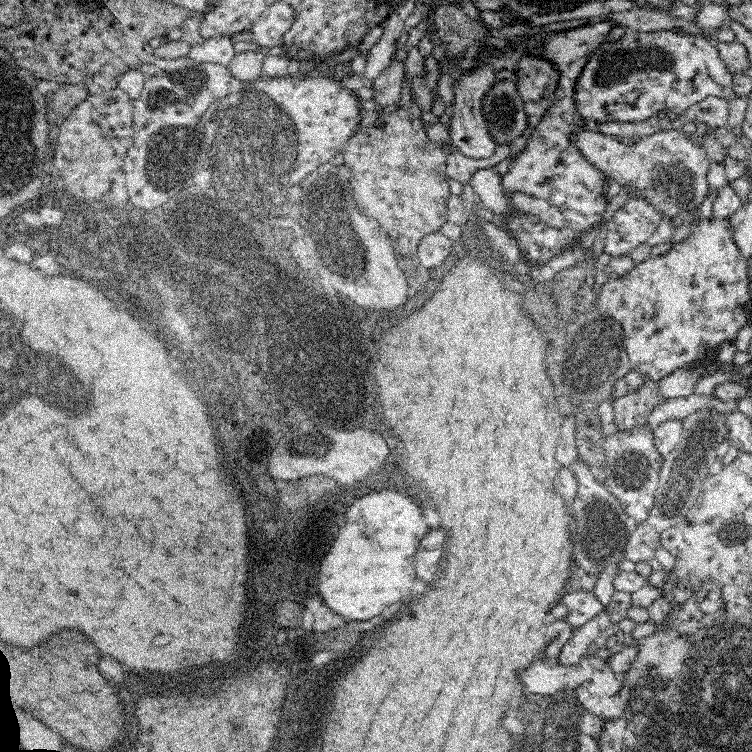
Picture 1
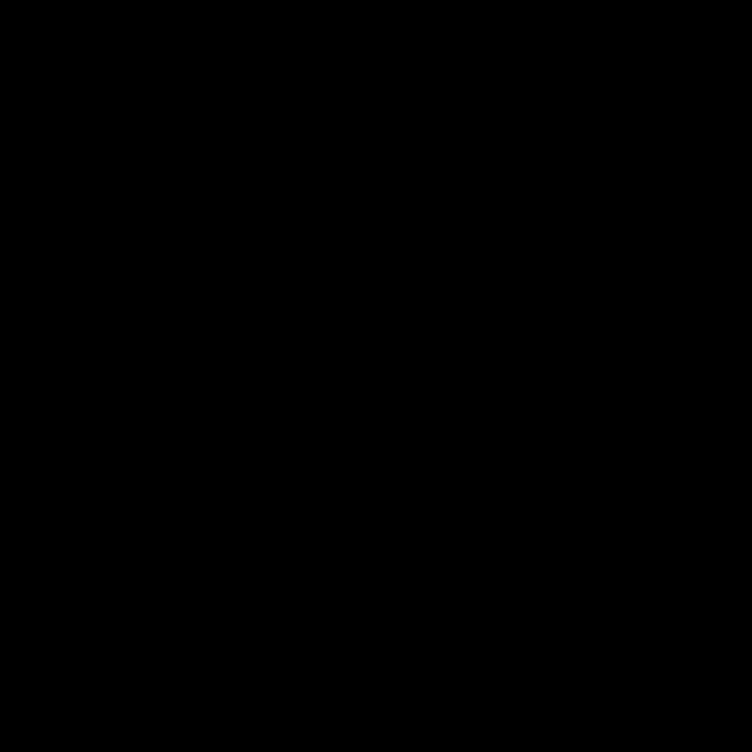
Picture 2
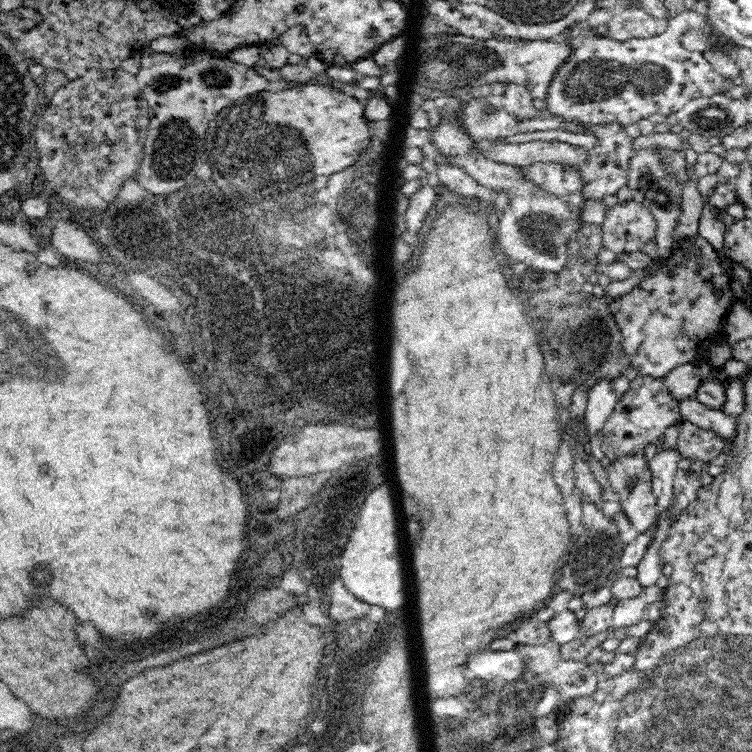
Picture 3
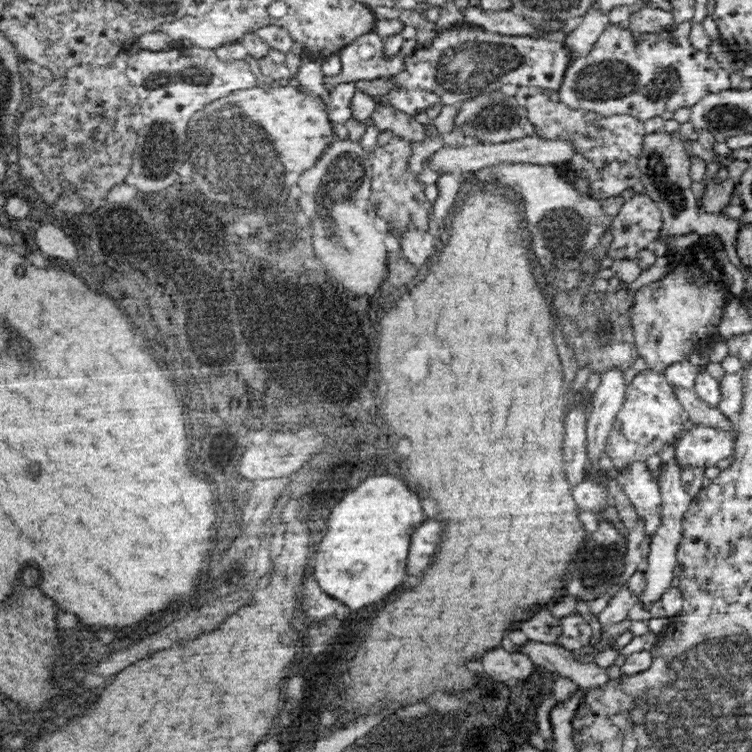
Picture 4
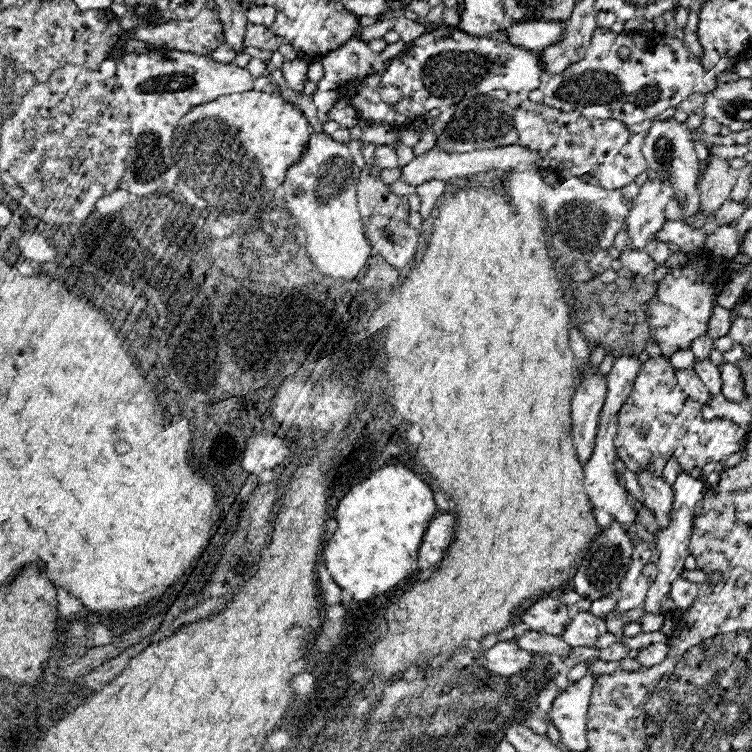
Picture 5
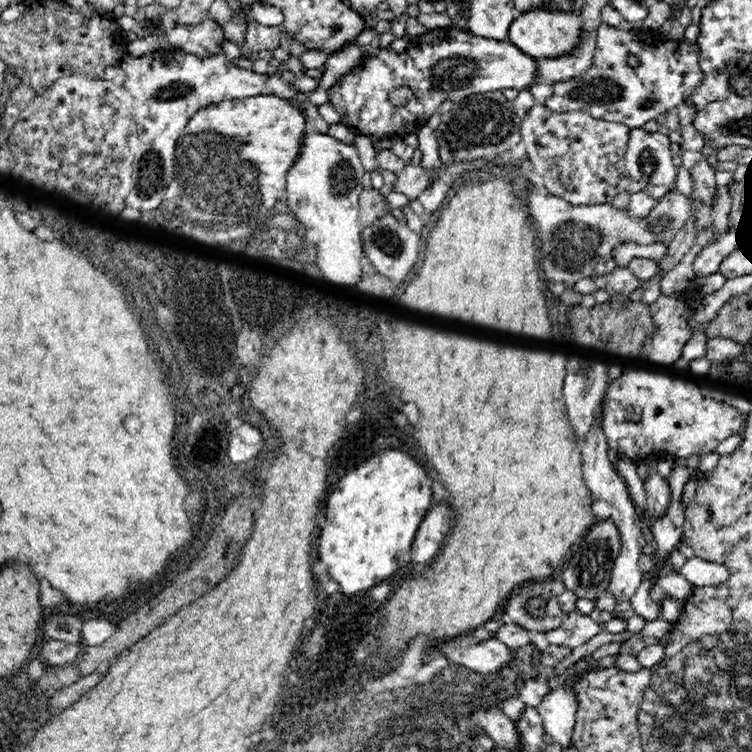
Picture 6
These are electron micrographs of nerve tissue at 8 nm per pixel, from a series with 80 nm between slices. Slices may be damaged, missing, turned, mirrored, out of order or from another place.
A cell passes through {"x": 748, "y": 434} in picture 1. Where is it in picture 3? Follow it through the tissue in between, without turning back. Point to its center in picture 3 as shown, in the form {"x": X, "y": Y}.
{"x": 693, "y": 411}

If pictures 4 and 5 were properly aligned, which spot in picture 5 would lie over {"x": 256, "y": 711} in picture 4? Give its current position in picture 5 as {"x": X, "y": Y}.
{"x": 267, "y": 704}

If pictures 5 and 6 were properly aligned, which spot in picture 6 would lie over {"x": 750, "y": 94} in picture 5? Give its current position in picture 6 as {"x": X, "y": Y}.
{"x": 736, "y": 112}

